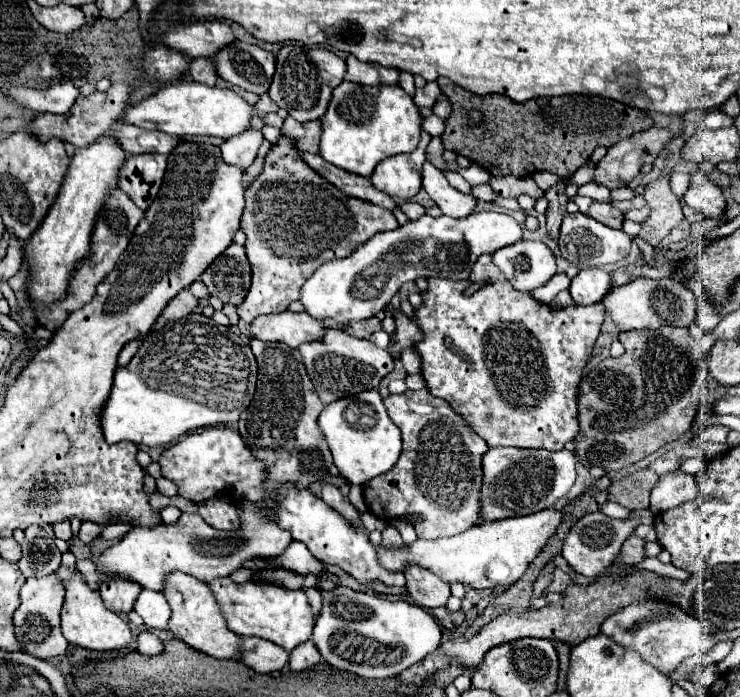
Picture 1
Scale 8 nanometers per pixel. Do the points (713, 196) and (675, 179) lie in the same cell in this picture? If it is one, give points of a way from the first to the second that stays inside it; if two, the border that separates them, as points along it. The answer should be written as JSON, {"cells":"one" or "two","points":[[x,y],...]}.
{"cells":"two","points":[[683,198],[684,194],[688,191],[691,180],[691,174]]}

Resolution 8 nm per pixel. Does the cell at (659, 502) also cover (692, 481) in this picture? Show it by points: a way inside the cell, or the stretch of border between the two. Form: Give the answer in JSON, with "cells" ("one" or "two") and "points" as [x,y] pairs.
{"cells":"one","points":[[675,494]]}

